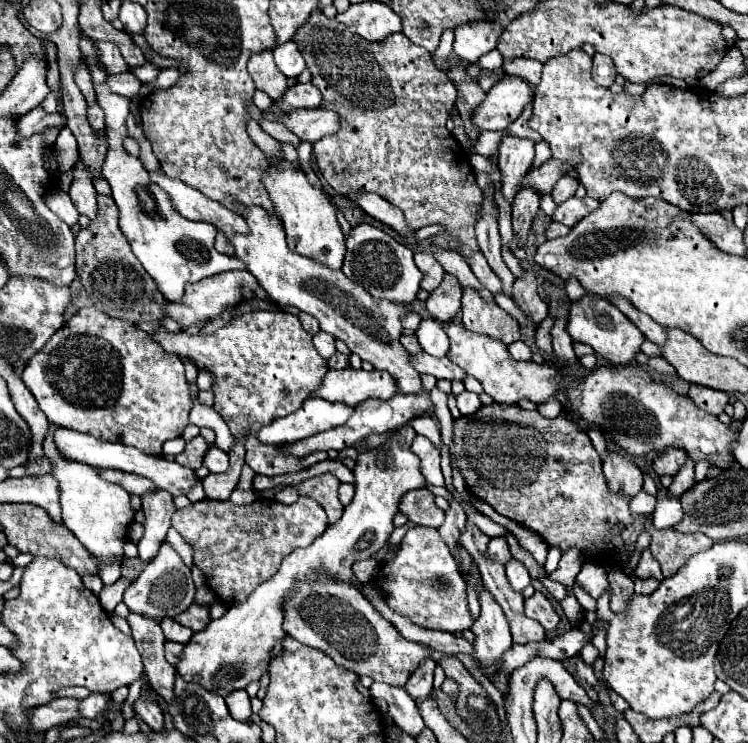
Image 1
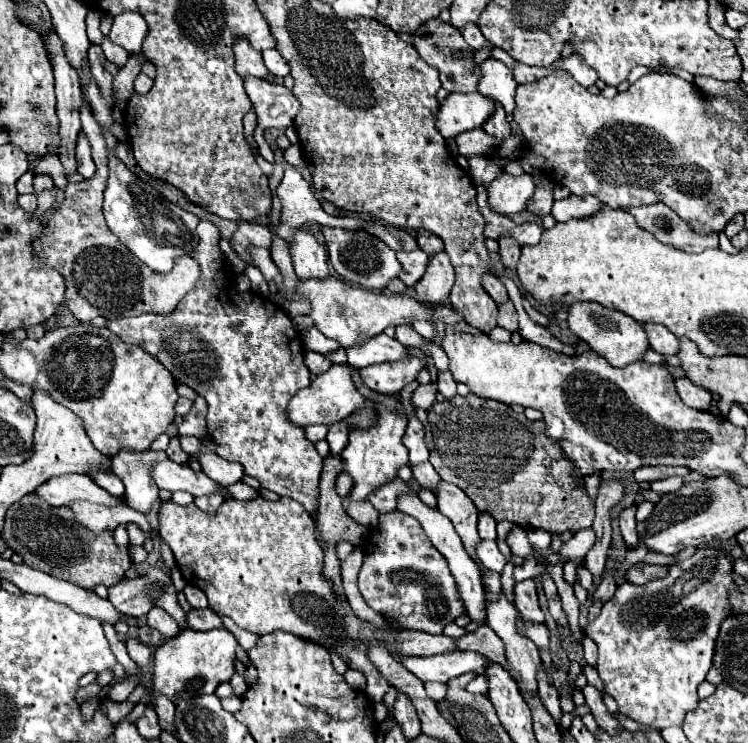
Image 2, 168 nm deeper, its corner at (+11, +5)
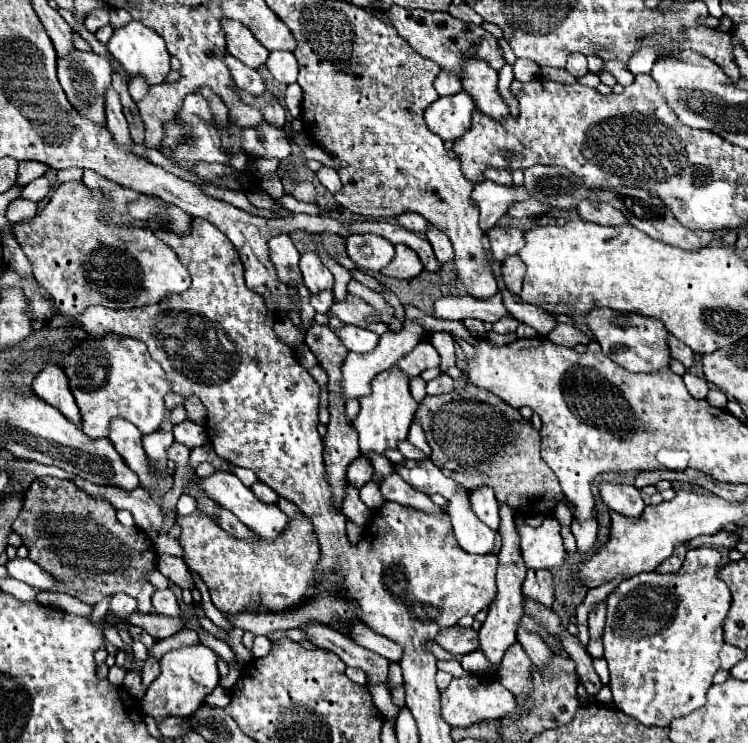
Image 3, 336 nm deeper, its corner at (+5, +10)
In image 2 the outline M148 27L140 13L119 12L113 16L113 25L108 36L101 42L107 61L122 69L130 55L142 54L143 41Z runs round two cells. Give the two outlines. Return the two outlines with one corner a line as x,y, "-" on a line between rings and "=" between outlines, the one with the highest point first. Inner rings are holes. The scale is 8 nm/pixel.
119,12
113,16
113,25
106,38
119,45
130,55
142,54
143,41
148,34
148,27
140,13
=
106,37
103,39
103,42
101,42
101,48
107,61
110,61
115,67
118,67
118,69
122,69
129,59
127,51
119,45
115,45
115,43
112,43
112,41

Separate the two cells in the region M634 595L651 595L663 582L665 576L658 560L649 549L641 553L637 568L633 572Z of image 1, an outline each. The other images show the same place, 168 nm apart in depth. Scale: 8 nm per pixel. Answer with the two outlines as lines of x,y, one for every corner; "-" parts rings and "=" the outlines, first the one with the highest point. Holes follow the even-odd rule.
645,549
641,553
637,568
633,572
633,577
643,580
654,578
655,581
660,583
663,582
663,579
665,579
663,571
661,570
661,565
653,554
651,554
649,549
=
633,577
634,579
634,595
644,596
651,595
660,586
660,582
654,580
654,578
640,579

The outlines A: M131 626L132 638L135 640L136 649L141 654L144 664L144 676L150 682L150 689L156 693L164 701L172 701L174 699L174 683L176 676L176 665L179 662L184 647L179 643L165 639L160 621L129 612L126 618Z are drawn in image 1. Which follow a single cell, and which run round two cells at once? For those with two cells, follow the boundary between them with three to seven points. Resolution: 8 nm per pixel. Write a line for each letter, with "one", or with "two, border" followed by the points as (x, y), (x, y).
A: two, border (166, 640), (164, 643), (164, 656), (175, 667)

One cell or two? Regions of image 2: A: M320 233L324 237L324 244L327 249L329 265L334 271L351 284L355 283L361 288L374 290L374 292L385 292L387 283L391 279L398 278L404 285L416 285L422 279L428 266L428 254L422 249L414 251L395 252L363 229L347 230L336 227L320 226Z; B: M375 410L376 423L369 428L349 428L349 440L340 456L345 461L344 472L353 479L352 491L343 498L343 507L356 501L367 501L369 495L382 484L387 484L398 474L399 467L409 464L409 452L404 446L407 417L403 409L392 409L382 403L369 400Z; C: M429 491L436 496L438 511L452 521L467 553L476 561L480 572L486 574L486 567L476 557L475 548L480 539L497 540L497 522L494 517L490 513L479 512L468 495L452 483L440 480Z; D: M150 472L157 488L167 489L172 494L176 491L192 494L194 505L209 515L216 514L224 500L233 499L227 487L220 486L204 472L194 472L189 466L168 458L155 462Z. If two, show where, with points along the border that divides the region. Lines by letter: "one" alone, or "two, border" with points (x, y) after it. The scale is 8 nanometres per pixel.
A: two, border (396, 252), (395, 256), (401, 267), (398, 277)
B: one
C: two, border (479, 512), (476, 529), (477, 534), (481, 538)
D: two, border (195, 497), (209, 495), (219, 490), (225, 499)

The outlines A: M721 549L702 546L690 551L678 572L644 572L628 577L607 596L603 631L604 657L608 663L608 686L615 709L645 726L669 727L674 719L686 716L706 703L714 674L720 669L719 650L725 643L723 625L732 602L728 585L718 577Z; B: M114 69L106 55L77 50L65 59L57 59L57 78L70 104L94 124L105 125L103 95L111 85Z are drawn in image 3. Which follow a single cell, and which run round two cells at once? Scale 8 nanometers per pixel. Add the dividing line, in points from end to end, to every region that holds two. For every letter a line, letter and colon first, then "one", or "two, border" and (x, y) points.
A: one
B: one

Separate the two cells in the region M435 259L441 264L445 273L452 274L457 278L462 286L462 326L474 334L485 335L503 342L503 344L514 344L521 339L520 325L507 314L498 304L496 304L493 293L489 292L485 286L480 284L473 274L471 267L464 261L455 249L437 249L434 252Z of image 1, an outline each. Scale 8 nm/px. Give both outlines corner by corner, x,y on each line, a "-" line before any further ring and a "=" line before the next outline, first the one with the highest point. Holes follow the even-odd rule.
454,248
448,250
437,249
434,252
434,256
437,262
441,264
443,270
445,270
445,273
452,274
457,278
462,289
473,288
487,302
496,303
493,293
489,292
485,286
478,282
471,267
464,261
464,257
461,257
=
462,289
462,326
474,334
514,344
521,339
520,325
496,303
489,303
473,290

